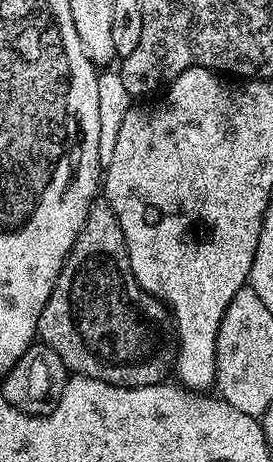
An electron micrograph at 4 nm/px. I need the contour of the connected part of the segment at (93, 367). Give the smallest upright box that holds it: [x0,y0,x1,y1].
[38,199,172,388]

